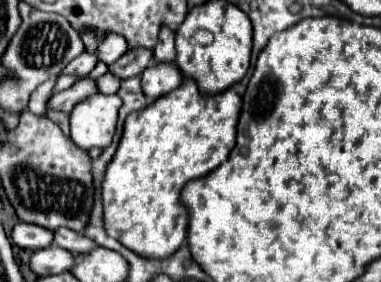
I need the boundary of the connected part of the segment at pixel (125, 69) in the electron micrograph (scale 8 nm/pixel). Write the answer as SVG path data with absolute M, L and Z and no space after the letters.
M132 47L116 63L110 65L110 71L120 79L128 79L140 75L150 65L150 61L152 61L152 49Z

